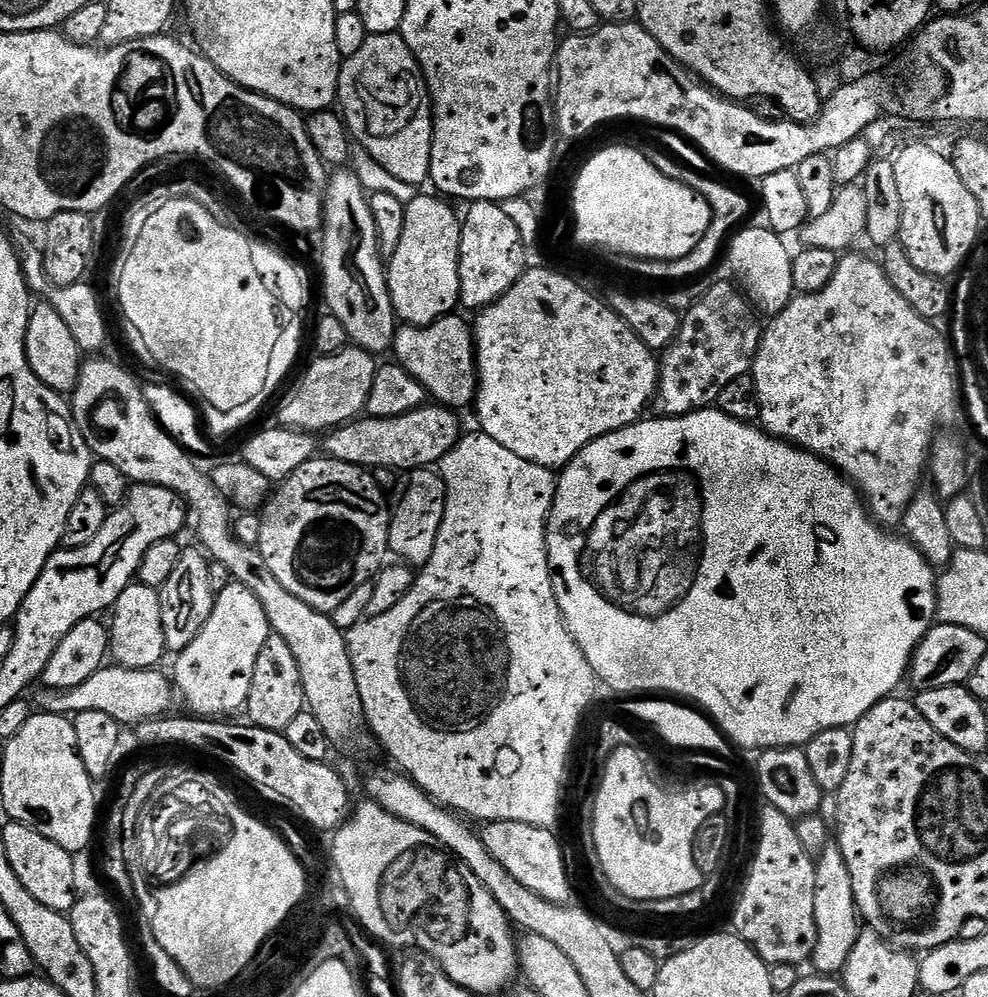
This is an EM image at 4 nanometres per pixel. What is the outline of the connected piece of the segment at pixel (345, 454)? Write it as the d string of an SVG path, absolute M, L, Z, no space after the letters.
M435 402L415 408L394 418L357 418L339 428L331 429L323 437L322 448L334 460L359 464L361 468L408 468L424 470L439 465L440 459L460 441L462 429L455 411Z

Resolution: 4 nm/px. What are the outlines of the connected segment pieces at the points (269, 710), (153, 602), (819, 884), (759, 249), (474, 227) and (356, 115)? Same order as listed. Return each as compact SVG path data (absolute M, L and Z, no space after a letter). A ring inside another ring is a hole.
M269 634L266 646L258 654L258 662L254 662L254 678L250 682L250 694L246 705L247 723L255 728L283 733L286 726L300 712L305 711L306 701L304 687L300 677L298 662L294 662L294 650L286 642L286 638Z
M133 582L118 594L118 602L110 609L110 656L121 668L156 668L159 660L166 656L164 631L162 630L162 602L157 589L139 582Z
M829 846L822 855L815 857L814 916L816 918L816 945L812 951L811 967L820 974L843 973L850 958L850 950L858 942L862 931L862 917L856 910L854 882L850 880L850 866L838 846Z
M744 226L731 237L727 249L728 260L736 271L735 279L749 300L761 313L775 314L781 312L792 301L792 258L785 242L768 226L763 228L748 228ZM732 244L732 249L731 248ZM740 279L740 280L739 280ZM764 311L764 312L763 312Z
M478 200L469 208L472 209L466 214L463 213L460 226L460 304L463 307L479 310L502 298L502 294L506 294L506 290L510 290L514 282L518 282L529 261L527 262L528 252L522 234L519 233L513 219L506 214L503 203L495 200Z
M391 32L369 36L358 54L347 57L340 66L338 108L359 147L365 148L394 178L417 186L430 180L430 150L432 149L432 98L420 63L414 58L404 37Z

